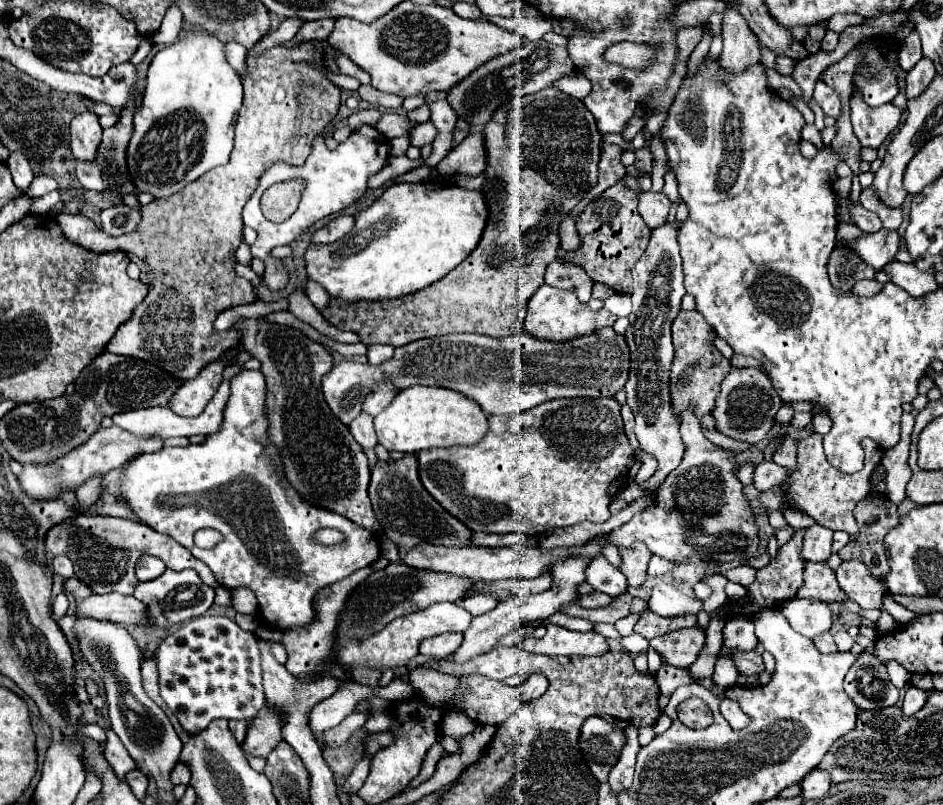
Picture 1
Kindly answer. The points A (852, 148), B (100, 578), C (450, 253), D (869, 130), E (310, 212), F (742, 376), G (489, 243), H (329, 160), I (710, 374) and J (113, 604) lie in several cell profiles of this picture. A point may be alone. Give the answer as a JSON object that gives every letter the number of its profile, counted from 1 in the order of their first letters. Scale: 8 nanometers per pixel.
{"A":1,"B":2,"C":3,"D":4,"E":5,"F":6,"G":7,"H":5,"I":8,"J":9}

